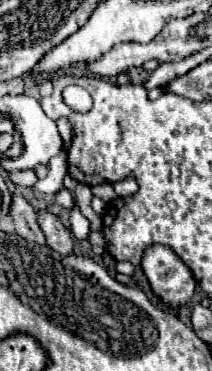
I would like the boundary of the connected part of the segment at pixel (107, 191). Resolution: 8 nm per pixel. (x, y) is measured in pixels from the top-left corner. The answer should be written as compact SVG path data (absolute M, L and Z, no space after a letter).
M103 183L103 185L95 185L95 187L91 187L91 191L93 191L93 195L101 197L105 203L111 203L113 199L117 199L117 193L113 191L113 187L111 187L109 183Z

